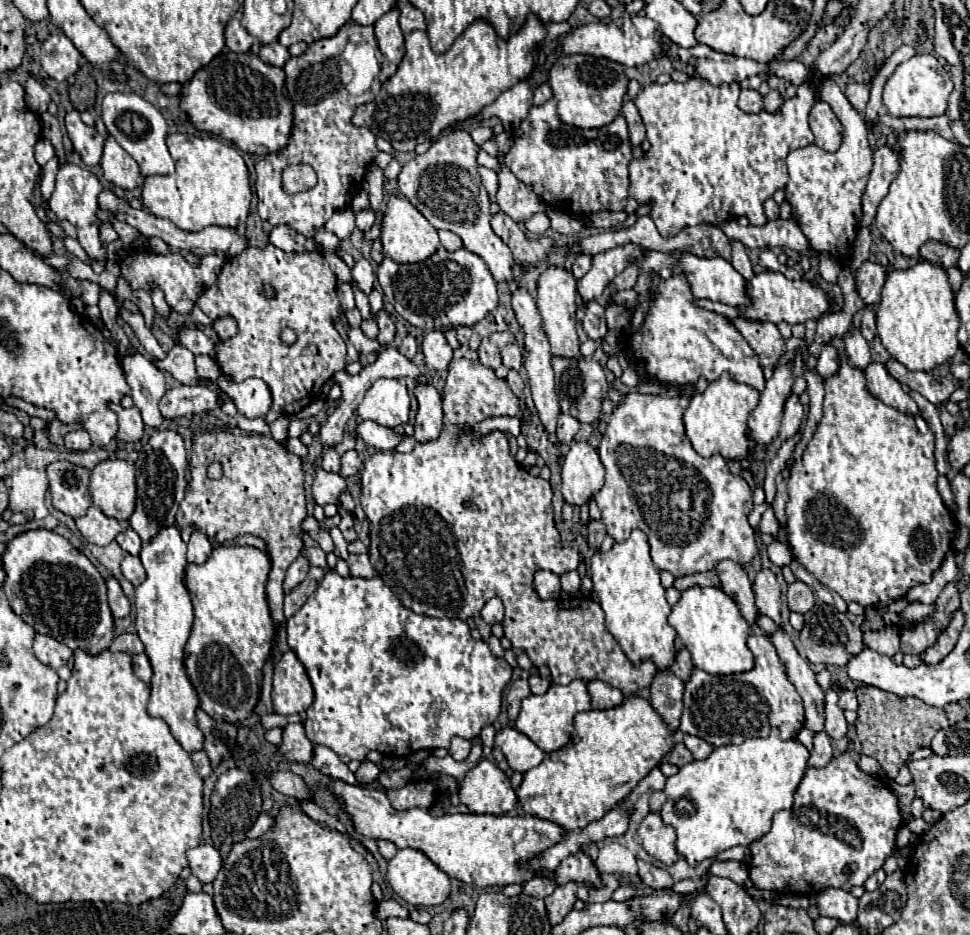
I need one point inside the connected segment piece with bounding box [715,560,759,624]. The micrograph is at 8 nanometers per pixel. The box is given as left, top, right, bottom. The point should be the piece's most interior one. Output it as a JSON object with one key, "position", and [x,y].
{"position":[735,583]}

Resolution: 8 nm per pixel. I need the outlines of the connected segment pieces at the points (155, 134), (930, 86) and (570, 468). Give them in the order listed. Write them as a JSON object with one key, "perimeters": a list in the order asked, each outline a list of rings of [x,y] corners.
{"perimeters":[[[[115,92],[115,94],[107,94],[103,98],[103,122],[109,130],[109,134],[135,158],[135,162],[139,164],[141,176],[165,176],[165,174],[173,174],[175,170],[175,162],[165,146],[165,138],[167,138],[167,122],[161,116],[161,112],[149,104],[147,100],[143,100],[141,96],[129,92]]],[[[915,54],[911,60],[901,62],[895,72],[887,78],[883,88],[883,104],[891,116],[941,116],[947,110],[947,98],[953,90],[953,82],[931,54]]],[[[575,442],[565,456],[561,472],[561,494],[567,504],[583,506],[603,486],[605,468],[597,450],[587,442]]]]}

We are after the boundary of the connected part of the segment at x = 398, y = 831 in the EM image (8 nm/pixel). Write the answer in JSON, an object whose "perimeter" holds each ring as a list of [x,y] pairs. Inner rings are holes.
{"perimeter":[[[341,780],[327,784],[329,792],[343,804],[343,810],[353,820],[355,830],[373,840],[389,840],[397,848],[421,850],[449,878],[457,878],[473,886],[507,886],[523,884],[533,874],[519,862],[537,856],[551,844],[565,838],[563,828],[535,816],[493,816],[493,814],[447,814],[431,816],[421,808],[397,812],[383,790],[367,786],[351,786]]]}

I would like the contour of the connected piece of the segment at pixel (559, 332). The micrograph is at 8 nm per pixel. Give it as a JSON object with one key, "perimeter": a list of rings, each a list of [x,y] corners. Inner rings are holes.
{"perimeter":[[[555,266],[545,268],[545,272],[539,278],[537,308],[543,318],[543,330],[547,334],[553,356],[581,358],[579,338],[575,332],[575,294],[577,294],[577,282],[573,274],[569,274],[565,268],[555,268]]]}

